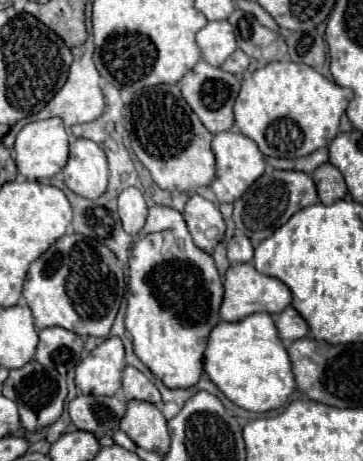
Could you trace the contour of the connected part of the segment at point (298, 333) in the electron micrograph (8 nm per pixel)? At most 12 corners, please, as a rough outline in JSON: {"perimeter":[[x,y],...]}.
{"perimeter":[[285,307],[277,317],[277,333],[285,343],[309,333],[305,319]]}

